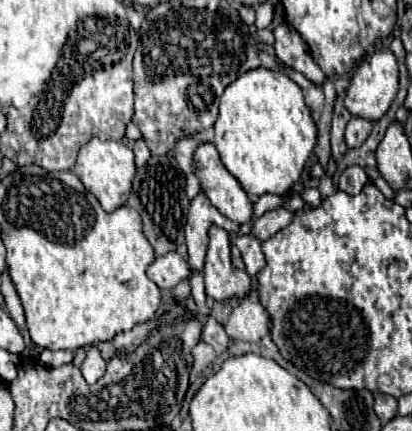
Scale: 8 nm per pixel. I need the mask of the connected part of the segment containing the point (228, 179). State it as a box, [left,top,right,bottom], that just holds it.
[195,142,253,224]

